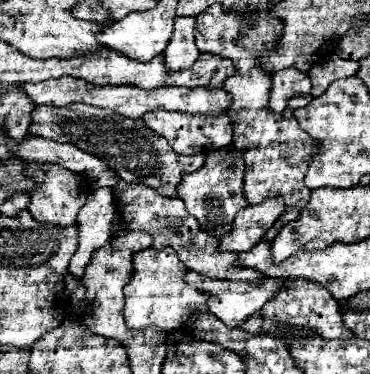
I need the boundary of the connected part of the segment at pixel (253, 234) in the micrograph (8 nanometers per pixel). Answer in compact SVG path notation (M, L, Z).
M275 197L241 209L233 219L231 233L221 237L219 251L251 251L261 241L263 233L279 219L283 209L283 201Z

